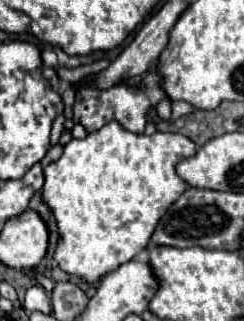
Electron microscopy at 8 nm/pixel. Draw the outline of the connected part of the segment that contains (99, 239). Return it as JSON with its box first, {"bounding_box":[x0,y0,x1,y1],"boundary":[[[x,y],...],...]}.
{"bounding_box":[42,121,196,283],"boundary":[[[110,121],[102,129],[88,133],[84,139],[72,139],[64,147],[62,157],[44,169],[46,181],[42,187],[42,197],[52,209],[62,237],[54,255],[60,269],[80,275],[88,283],[96,283],[106,273],[138,255],[148,245],[160,217],[188,189],[188,183],[176,173],[176,163],[196,155],[196,151],[194,141],[186,135],[160,131],[154,135],[138,135],[126,131],[118,121]]]}

